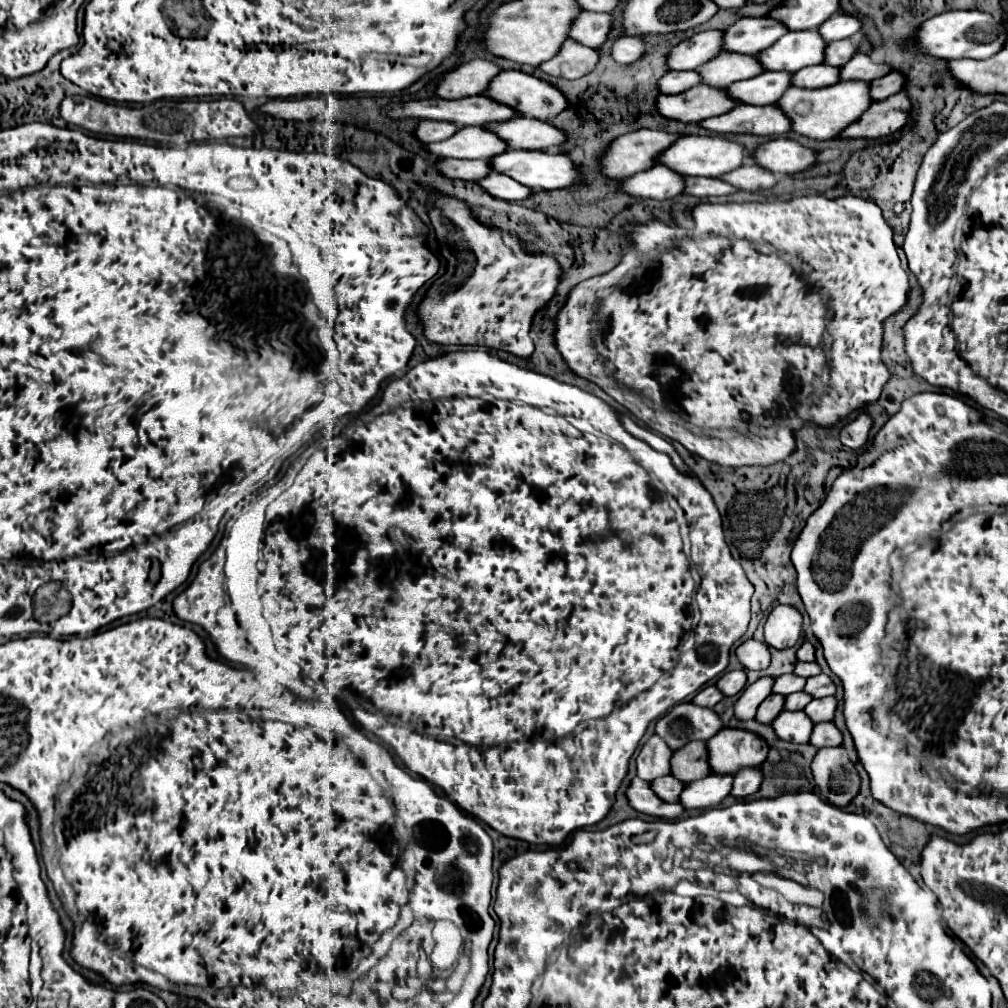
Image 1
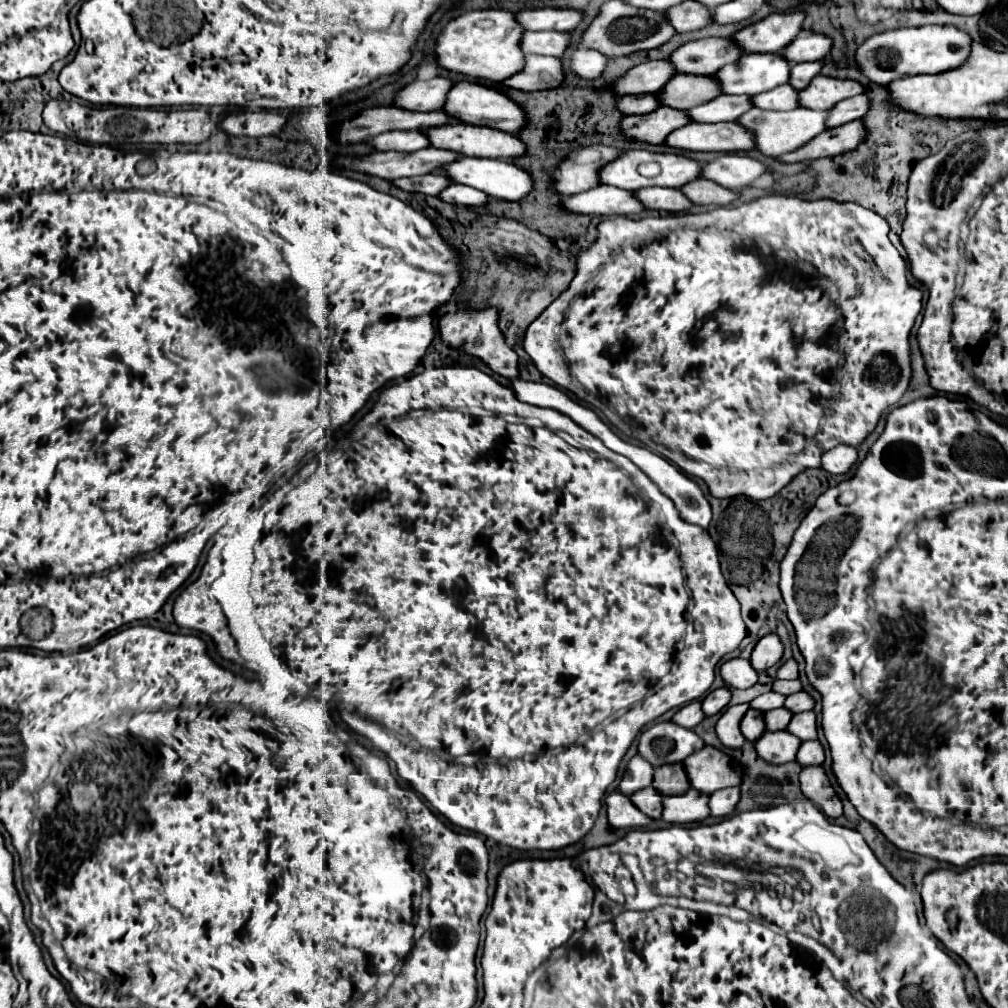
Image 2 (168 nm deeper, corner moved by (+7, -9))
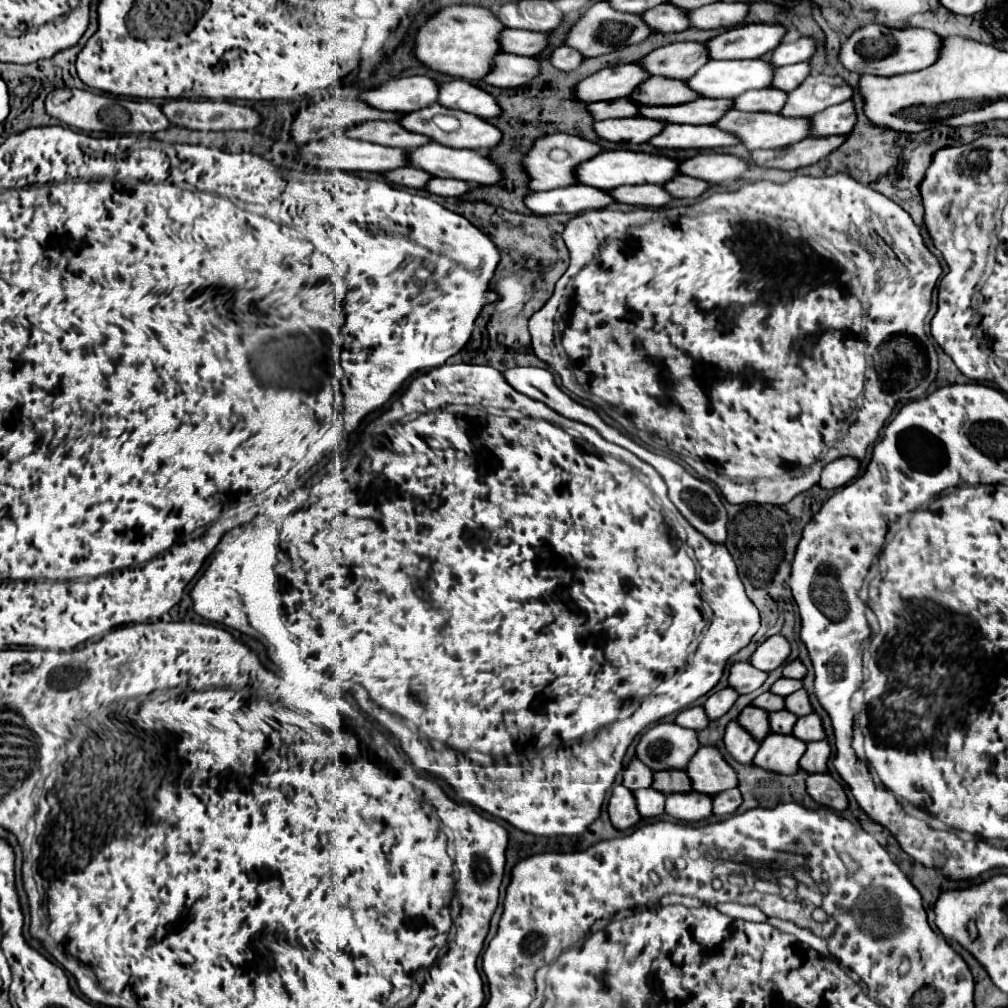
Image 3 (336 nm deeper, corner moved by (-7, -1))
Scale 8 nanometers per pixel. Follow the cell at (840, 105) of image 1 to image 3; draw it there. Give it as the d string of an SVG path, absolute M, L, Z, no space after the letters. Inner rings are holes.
M729 110L715 126L733 134L747 150L783 148L807 138L807 118L785 118L767 112L743 114Z

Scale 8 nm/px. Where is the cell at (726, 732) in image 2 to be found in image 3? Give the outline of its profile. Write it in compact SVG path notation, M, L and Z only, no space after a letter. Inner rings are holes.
M735 720L727 726L725 730L725 748L727 752L741 764L753 764L753 756L759 748L759 742L751 740L751 736L747 736L747 732L743 732L743 728L739 728L739 724L735 724Z

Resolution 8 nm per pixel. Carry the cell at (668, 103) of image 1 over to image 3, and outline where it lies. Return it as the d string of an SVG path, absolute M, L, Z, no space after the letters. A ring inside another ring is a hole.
M641 116L621 118L621 120L601 120L593 124L593 130L599 138L609 142L631 142L641 144L653 138L659 130L663 130L663 122L653 122Z

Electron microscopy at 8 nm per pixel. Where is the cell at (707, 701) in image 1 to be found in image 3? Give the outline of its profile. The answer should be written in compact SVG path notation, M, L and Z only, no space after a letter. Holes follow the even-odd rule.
M693 706L687 710L681 710L675 718L675 724L683 726L683 728L693 728L693 730L703 730L707 728L709 720L705 716L705 710L701 706Z

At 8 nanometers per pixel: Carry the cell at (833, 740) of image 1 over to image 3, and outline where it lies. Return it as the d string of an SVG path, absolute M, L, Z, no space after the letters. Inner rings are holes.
M827 740L821 742L811 742L807 744L807 752L801 758L801 768L807 774L821 774L827 772L827 760L829 760L831 748L827 744Z

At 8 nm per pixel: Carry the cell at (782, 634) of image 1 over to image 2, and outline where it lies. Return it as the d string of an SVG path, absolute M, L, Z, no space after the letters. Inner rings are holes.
M769 632L755 644L751 654L751 664L757 672L763 672L765 668L777 664L781 656L783 656L783 644L775 632Z

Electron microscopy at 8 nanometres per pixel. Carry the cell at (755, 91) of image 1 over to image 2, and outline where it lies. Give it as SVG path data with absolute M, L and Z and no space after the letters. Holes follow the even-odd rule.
M721 94L701 106L695 106L689 112L693 122L729 122L737 120L741 114L745 114L751 108L749 96L729 96Z

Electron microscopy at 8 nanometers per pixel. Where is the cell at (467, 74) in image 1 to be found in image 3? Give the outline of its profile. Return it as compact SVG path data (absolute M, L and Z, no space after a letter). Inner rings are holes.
M409 76L383 82L371 90L363 90L355 98L383 112L413 112L433 104L437 88L437 82L427 76Z

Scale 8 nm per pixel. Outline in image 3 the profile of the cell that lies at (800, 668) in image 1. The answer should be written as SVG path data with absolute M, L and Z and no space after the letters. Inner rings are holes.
M779 678L773 686L771 686L771 690L769 692L773 692L773 694L777 694L777 696L789 696L789 694L793 694L795 690L799 690L799 688L803 688L803 684L801 684L801 680L791 680L791 678Z

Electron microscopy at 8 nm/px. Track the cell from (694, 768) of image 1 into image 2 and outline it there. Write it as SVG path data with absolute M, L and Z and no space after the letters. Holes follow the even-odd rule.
M681 762L675 764L665 764L655 768L655 778L653 778L653 788L657 788L663 796L671 794L681 794L689 790L689 778L685 772L685 766Z

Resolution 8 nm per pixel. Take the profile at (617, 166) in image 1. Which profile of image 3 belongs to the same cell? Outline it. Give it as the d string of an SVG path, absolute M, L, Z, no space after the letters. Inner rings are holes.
M547 134L533 142L531 150L521 158L521 166L529 178L529 190L553 190L575 184L575 164L583 160L591 160L591 156L599 154L599 146L571 134Z

